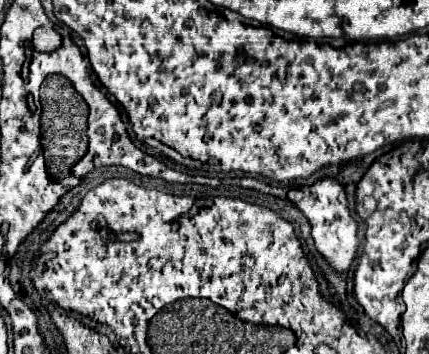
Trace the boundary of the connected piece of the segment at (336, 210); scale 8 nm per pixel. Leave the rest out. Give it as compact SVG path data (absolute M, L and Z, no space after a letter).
M324 177L308 187L302 187L298 209L308 217L312 225L312 237L314 237L316 249L328 259L328 263L336 271L346 271L358 253L360 239L358 239L358 225L350 213L342 183L334 177Z

